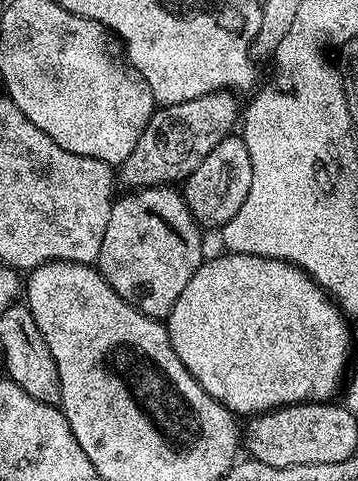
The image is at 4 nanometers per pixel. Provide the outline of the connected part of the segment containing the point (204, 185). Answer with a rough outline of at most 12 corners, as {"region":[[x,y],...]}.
{"region":[[231,134],[181,193],[198,225],[218,230],[251,186],[252,157]]}

